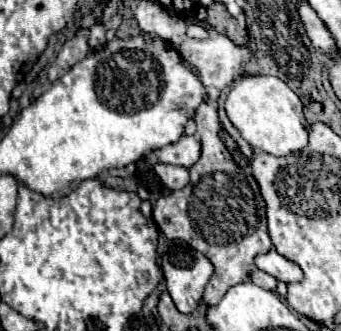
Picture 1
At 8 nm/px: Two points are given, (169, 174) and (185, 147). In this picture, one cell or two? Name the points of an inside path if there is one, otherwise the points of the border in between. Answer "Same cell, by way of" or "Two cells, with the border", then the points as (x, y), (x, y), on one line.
Two cells, with the border (155, 161), (169, 165), (180, 165), (181, 167), (186, 167), (189, 170)

